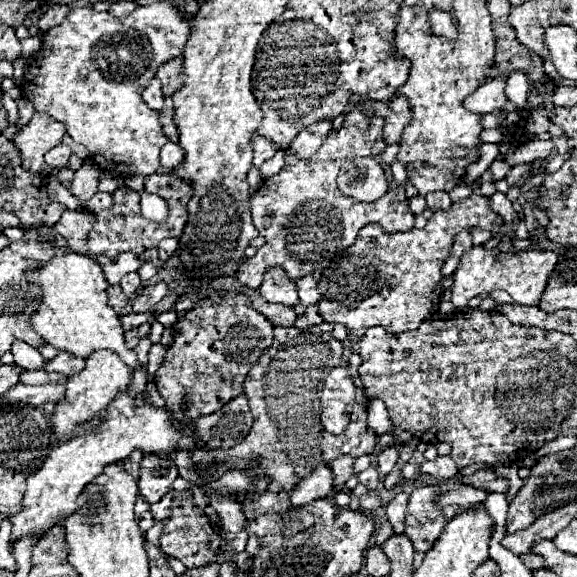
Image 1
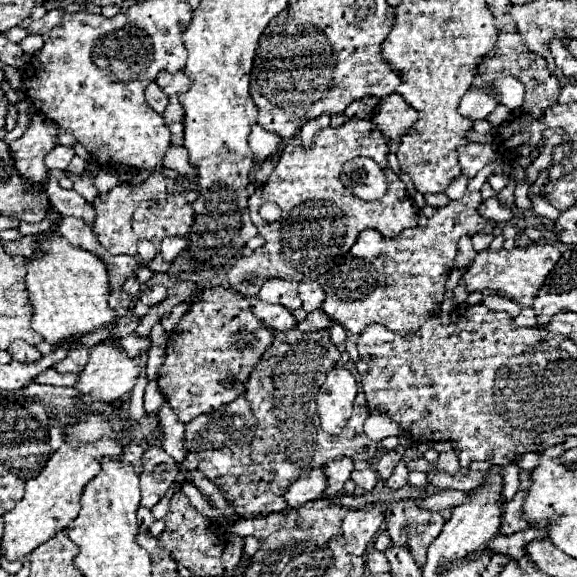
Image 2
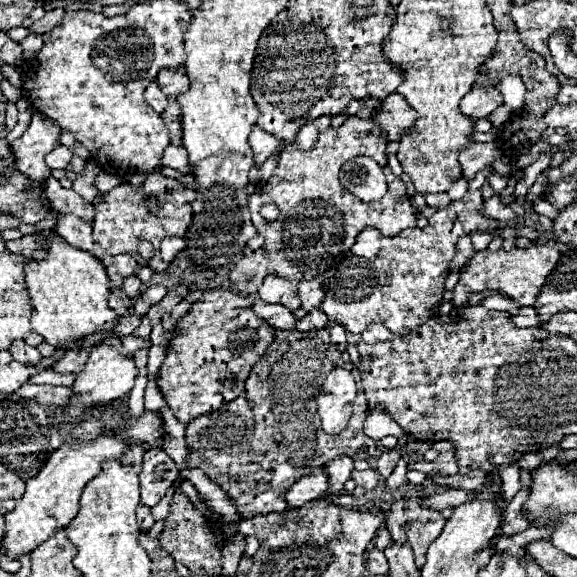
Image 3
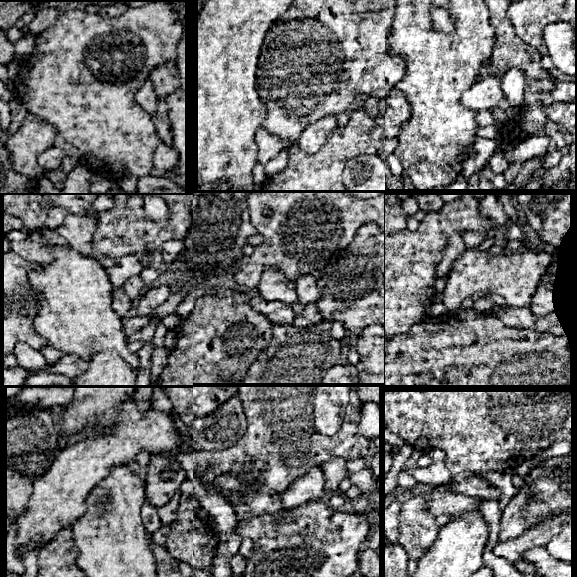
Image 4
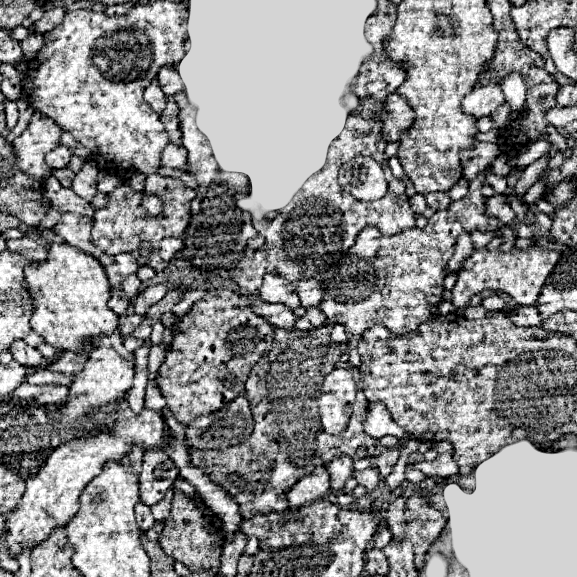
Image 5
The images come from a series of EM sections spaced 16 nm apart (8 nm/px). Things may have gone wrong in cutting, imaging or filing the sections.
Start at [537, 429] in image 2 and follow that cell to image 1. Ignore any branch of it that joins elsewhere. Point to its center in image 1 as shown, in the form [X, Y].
[494, 390]

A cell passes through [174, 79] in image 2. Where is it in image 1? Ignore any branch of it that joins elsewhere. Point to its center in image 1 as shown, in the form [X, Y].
[170, 73]

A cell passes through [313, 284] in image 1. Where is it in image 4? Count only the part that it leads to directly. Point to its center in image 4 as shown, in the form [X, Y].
[307, 293]

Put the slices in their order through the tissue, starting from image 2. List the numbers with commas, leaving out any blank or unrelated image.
2, 3, 5, 4, 1

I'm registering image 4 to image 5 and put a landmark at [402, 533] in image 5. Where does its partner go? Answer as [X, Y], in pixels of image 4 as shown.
[396, 540]

